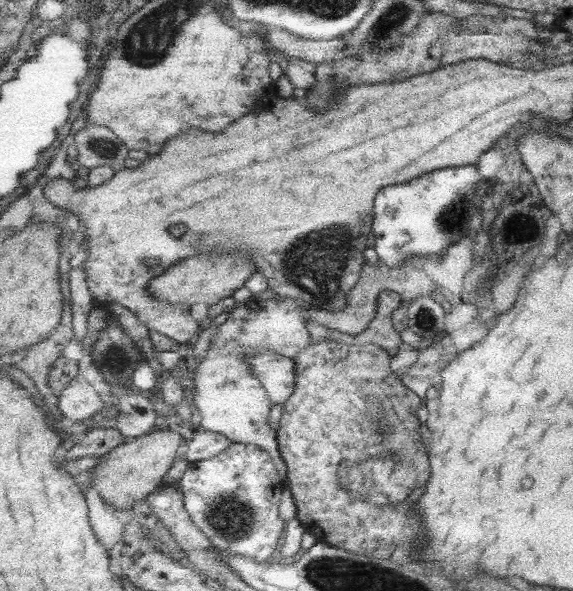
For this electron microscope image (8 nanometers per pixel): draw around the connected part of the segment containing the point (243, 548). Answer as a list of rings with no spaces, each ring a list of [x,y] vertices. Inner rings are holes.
[[[232,442],[232,446],[217,457],[190,462],[180,486],[185,497],[184,506],[192,521],[220,551],[245,555],[257,563],[274,560],[273,553],[280,551],[279,539],[287,527],[287,521],[280,516],[280,501],[287,484],[268,451],[255,444]]]

